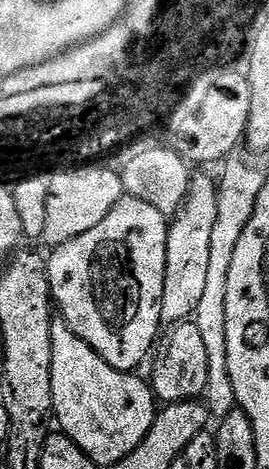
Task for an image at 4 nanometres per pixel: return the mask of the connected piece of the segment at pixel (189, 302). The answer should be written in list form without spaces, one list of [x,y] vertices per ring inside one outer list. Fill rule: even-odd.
[[[204,172],[197,173],[188,186],[186,200],[180,211],[171,219],[166,240],[166,284],[162,288],[161,323],[171,328],[179,322],[187,322],[195,315],[201,297],[205,294],[206,272],[209,271],[210,236],[213,235],[214,222],[218,215],[217,183],[208,179]]]

